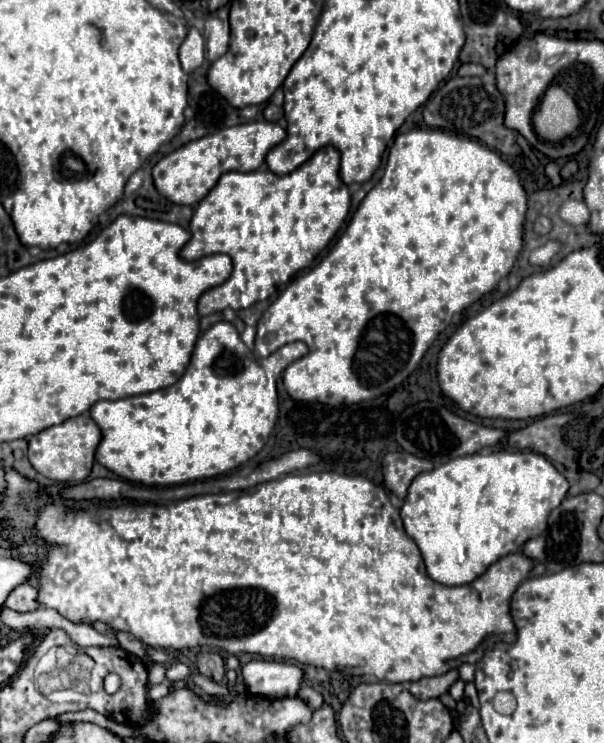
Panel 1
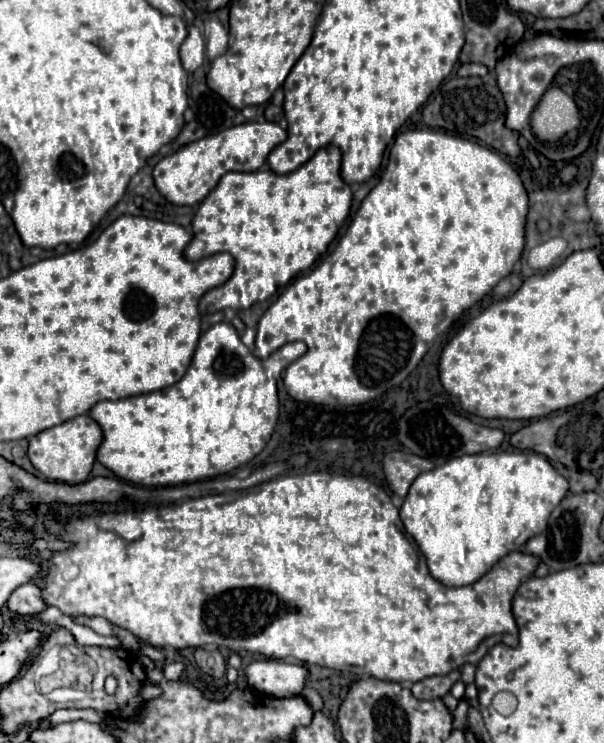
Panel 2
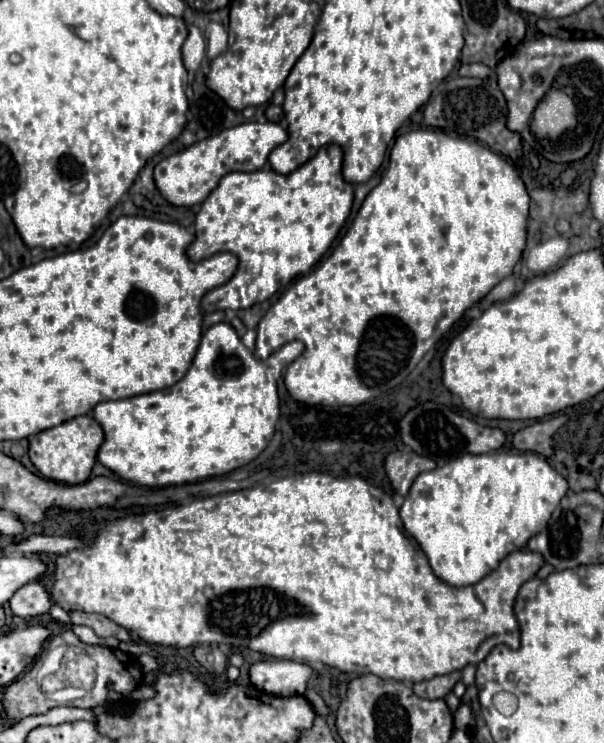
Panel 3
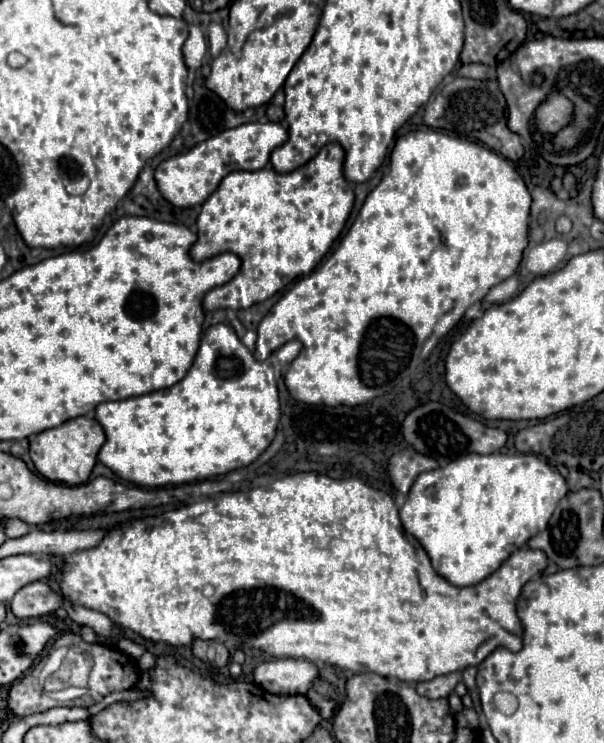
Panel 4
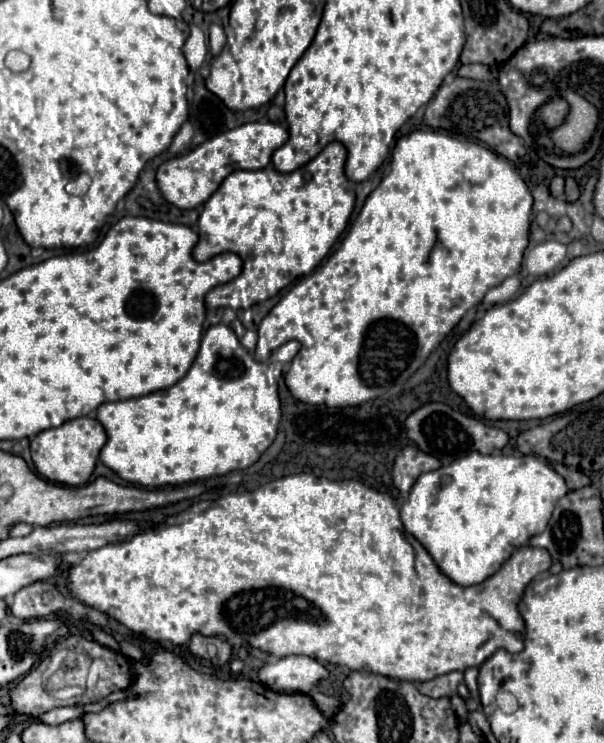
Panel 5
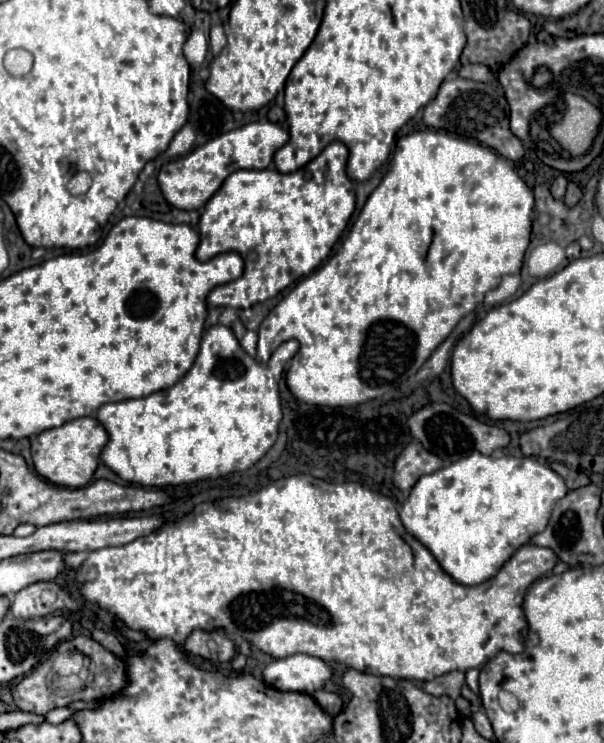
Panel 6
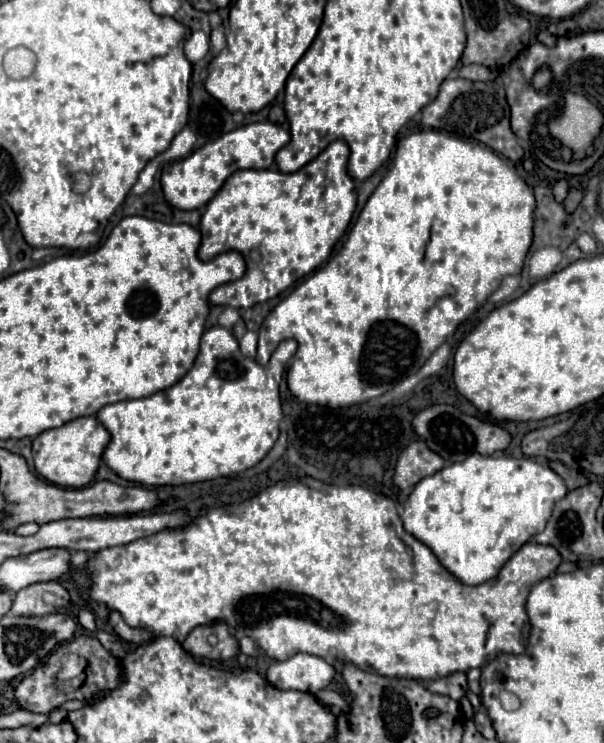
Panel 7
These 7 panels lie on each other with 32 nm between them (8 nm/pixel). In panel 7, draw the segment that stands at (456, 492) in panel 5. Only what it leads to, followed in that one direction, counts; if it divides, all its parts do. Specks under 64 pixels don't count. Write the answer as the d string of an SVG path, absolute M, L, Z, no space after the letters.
M474 452L462 462L454 462L432 476L422 478L410 492L402 522L406 532L426 544L438 562L462 584L482 584L492 580L504 562L530 540L530 536L544 530L554 504L566 496L564 480L544 464L532 458L508 458L508 456L482 456Z

